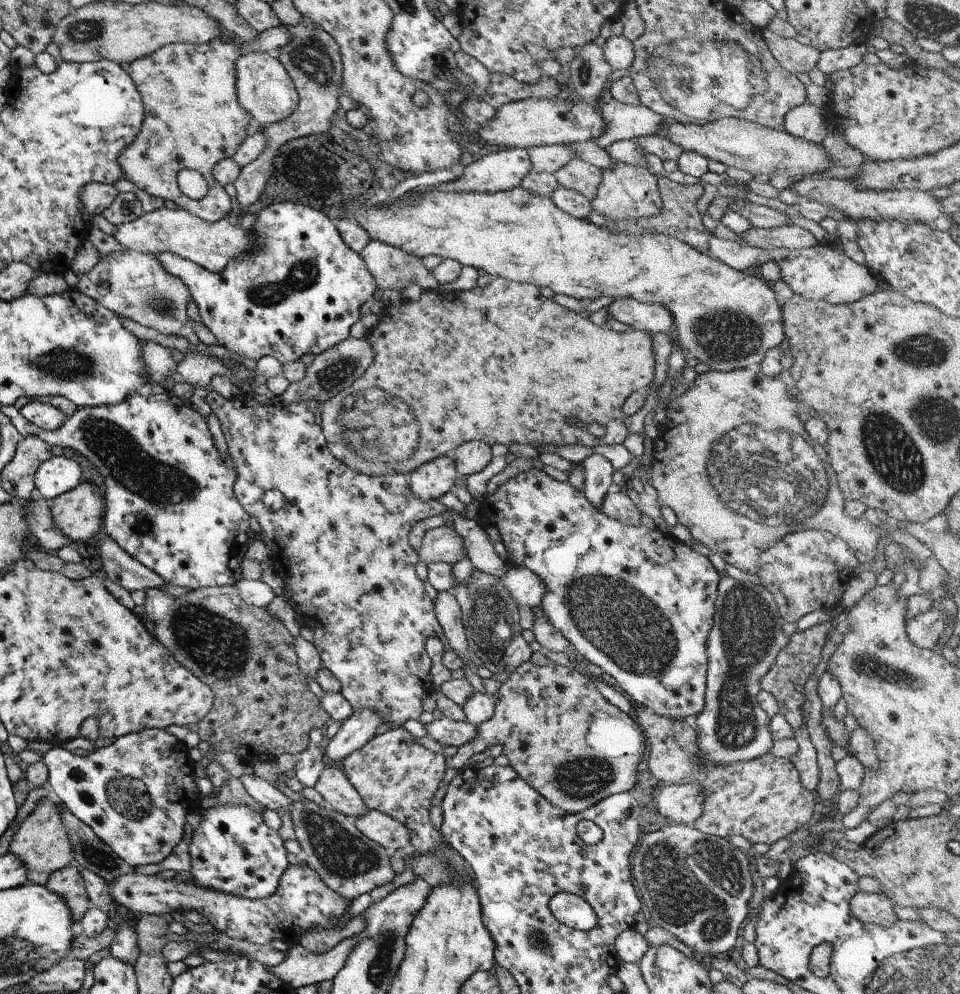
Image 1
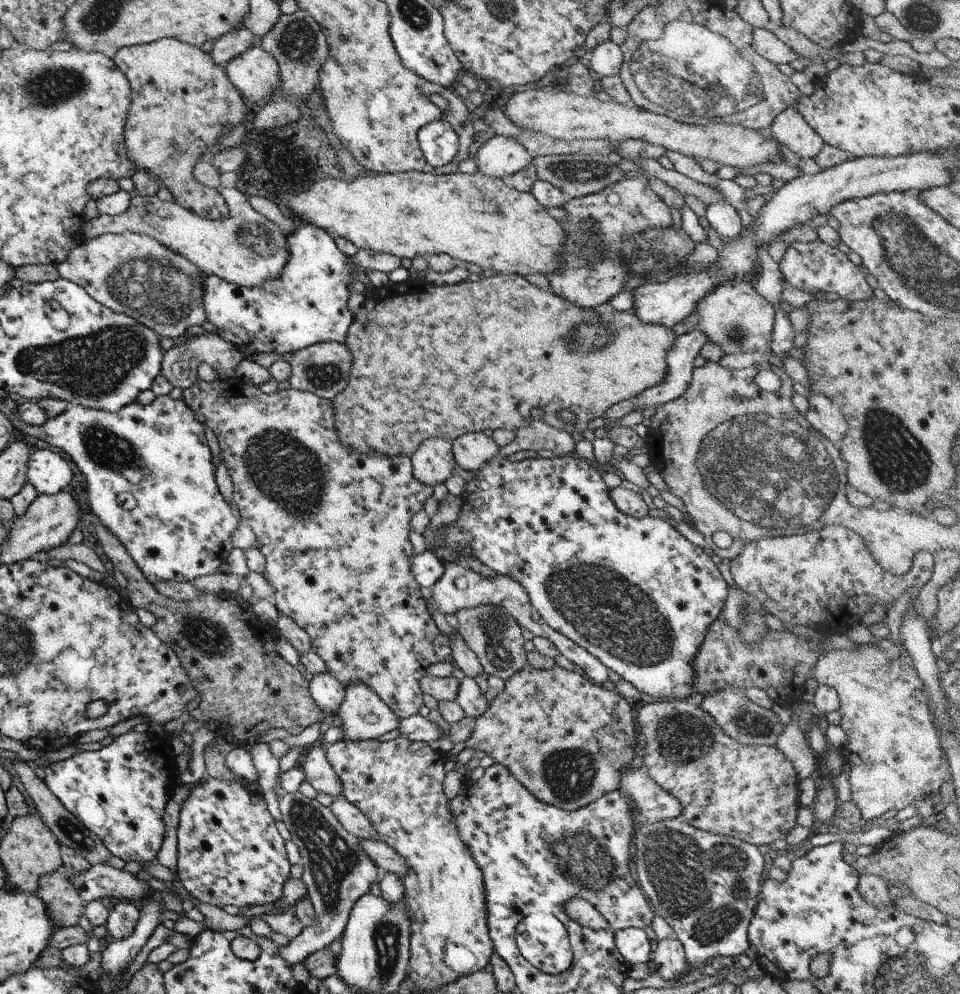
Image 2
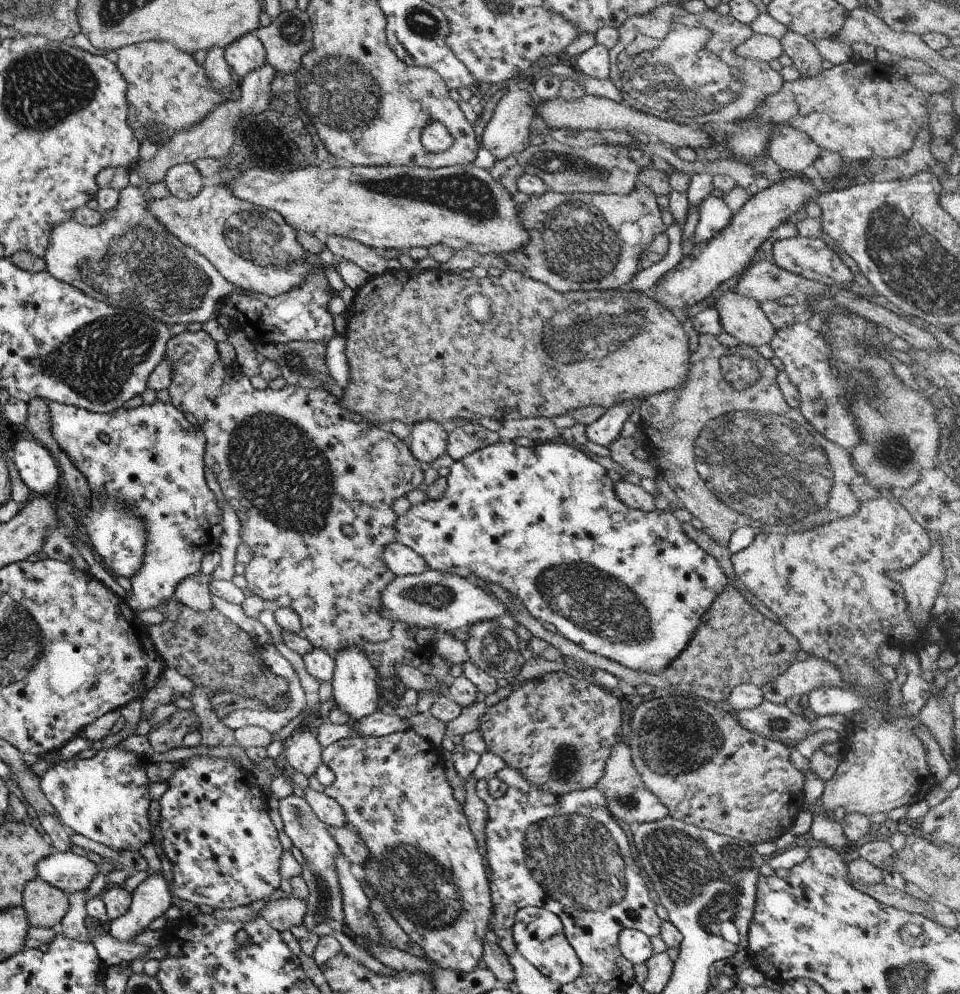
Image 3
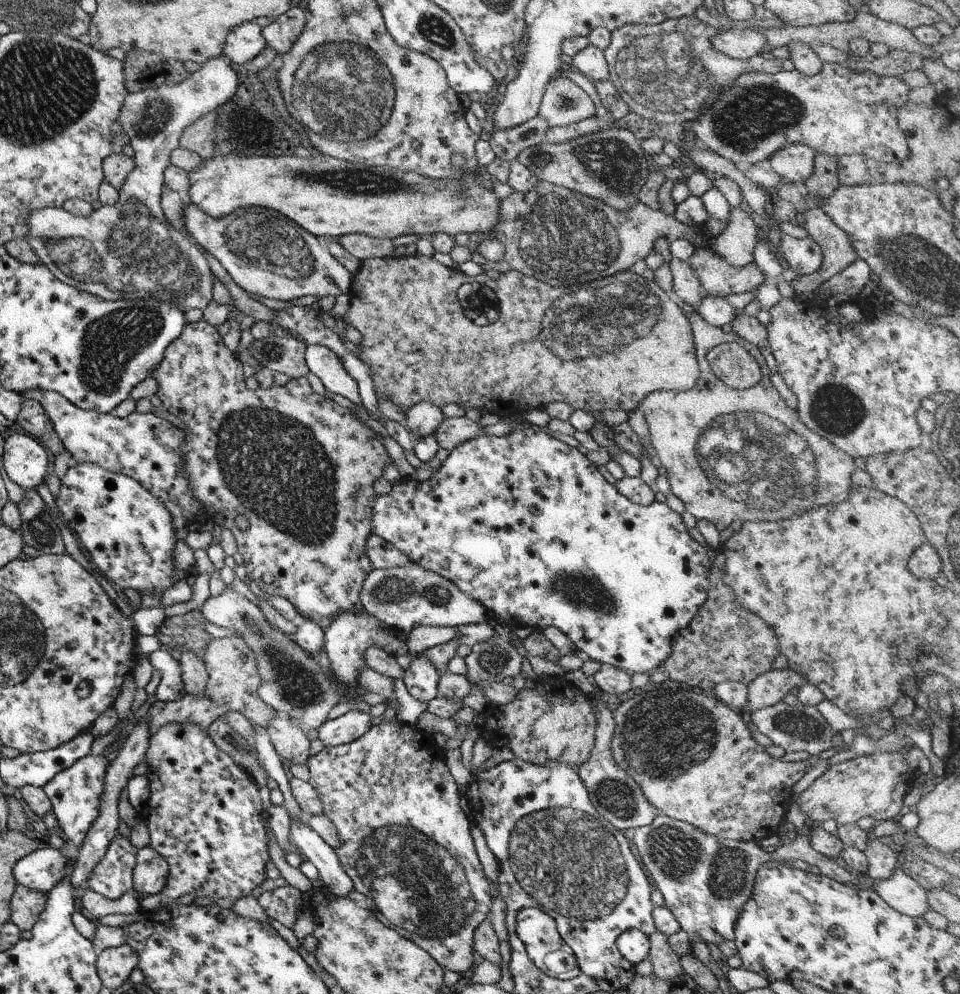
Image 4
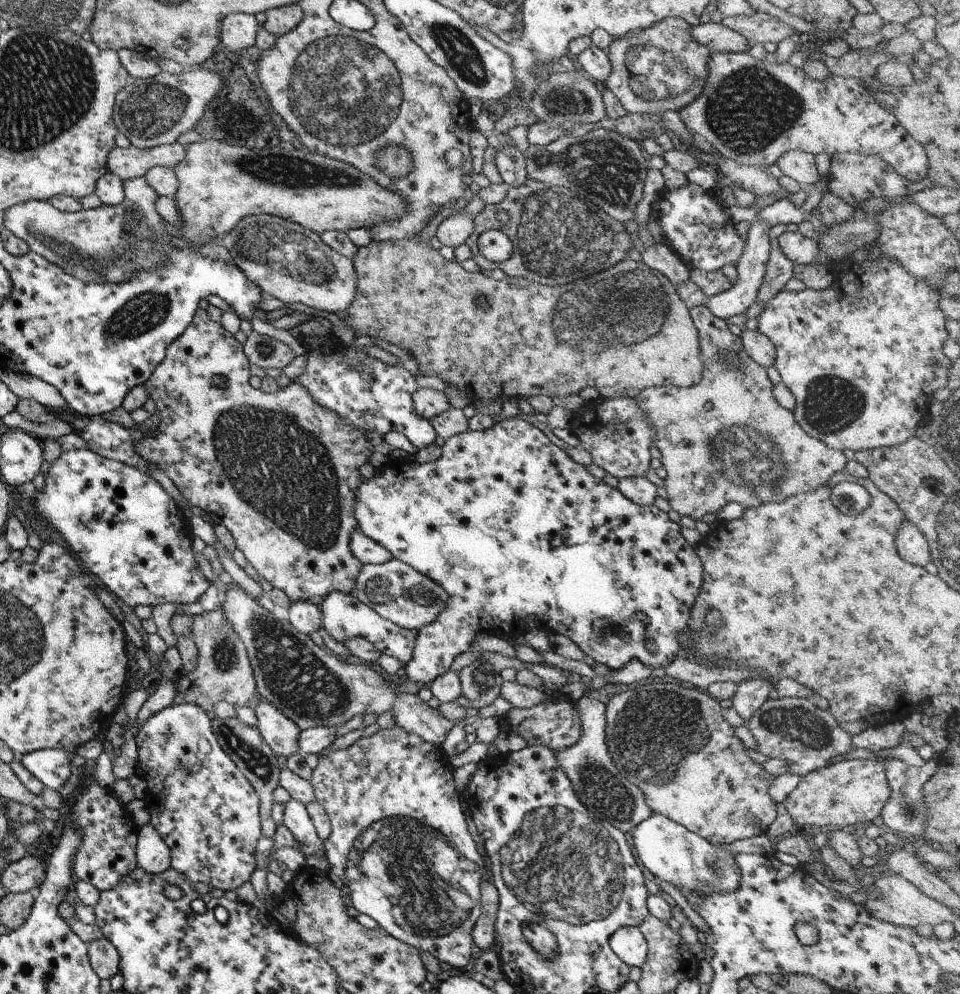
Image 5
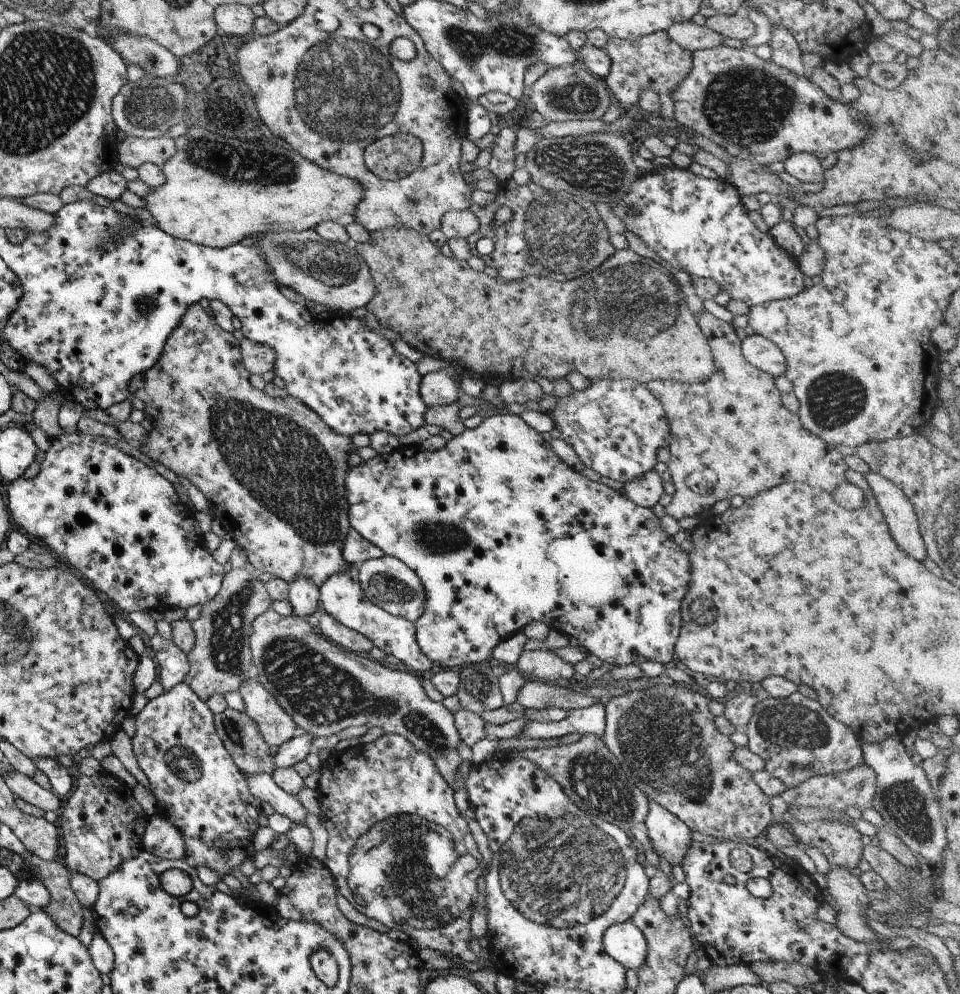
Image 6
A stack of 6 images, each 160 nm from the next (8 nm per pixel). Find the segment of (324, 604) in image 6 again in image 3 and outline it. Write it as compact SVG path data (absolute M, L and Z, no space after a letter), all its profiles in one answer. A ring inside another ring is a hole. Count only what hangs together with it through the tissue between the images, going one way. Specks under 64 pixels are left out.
M355 644L345 646L333 658L333 675L331 676L330 704L345 712L352 722L365 718L377 711L377 672L367 661L367 656L359 651Z

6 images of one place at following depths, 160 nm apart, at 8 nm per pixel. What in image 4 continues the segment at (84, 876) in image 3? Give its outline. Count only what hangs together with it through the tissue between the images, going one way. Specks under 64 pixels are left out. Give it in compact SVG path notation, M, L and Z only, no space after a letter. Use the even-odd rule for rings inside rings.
M53 843L49 847L35 849L13 865L17 885L48 893L64 877L66 856Z

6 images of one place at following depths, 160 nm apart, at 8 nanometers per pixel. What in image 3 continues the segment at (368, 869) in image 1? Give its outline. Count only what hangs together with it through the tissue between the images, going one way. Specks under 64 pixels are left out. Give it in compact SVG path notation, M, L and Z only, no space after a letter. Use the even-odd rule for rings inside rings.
M293 794L278 800L277 812L282 821L283 833L289 838L291 845L299 850L301 858L305 861L300 873L308 891L305 910L302 914L303 926L319 937L331 935L331 932L344 932L341 894L339 894L335 866L333 866L333 858L340 856L341 852L333 842L331 834L327 834L327 825L317 819L303 797Z

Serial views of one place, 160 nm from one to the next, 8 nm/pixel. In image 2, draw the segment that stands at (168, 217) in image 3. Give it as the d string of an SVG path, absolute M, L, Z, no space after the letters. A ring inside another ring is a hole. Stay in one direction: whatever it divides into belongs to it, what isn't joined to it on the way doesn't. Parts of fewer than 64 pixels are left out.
M224 181L223 188L215 188L227 204L227 216L219 219L201 219L191 210L179 206L177 202L159 200L157 196L132 196L129 207L122 214L83 220L83 239L95 238L101 234L124 234L133 232L147 234L171 252L181 254L193 262L205 275L214 275L226 282L247 288L259 288L265 280L279 278L283 266L287 264L289 252L285 236L278 226L251 208L246 197Z

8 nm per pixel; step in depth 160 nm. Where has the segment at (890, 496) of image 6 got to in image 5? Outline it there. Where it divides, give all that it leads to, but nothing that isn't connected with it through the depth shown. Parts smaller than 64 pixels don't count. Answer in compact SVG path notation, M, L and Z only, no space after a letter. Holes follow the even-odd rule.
M909 520L902 523L894 539L897 554L905 562L923 567L931 561L931 552L925 536Z

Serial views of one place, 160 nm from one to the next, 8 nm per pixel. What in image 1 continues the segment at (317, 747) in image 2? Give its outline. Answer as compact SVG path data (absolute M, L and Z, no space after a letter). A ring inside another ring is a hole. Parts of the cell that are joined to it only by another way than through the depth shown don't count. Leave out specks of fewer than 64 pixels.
M327 764L323 770L317 771L312 786L326 805L348 818L359 818L368 810L338 765Z

